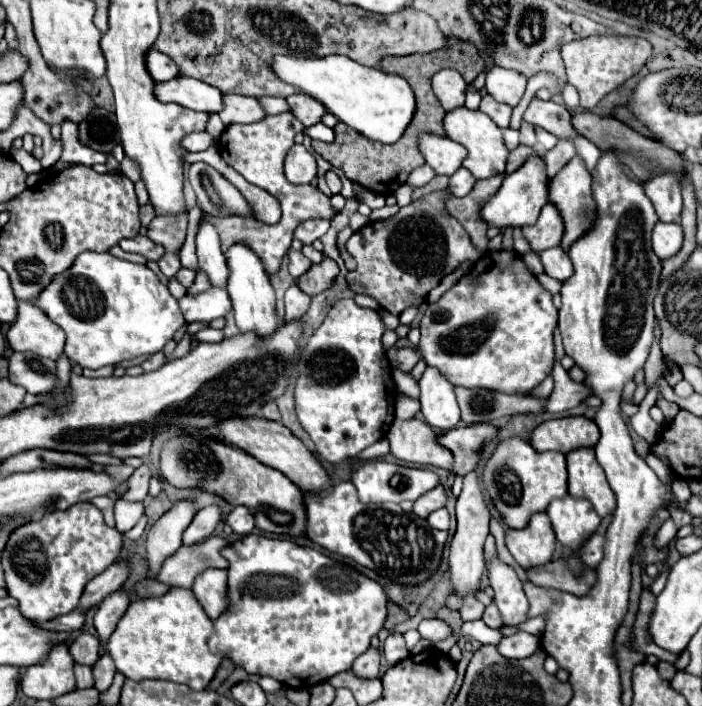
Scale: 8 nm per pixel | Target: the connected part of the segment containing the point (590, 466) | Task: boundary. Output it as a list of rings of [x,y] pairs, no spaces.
[[[576,449],[566,455],[568,465],[568,493],[592,503],[600,517],[606,517],[616,509],[614,493],[604,477],[604,469],[596,461],[592,449]]]

